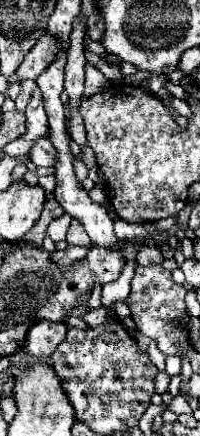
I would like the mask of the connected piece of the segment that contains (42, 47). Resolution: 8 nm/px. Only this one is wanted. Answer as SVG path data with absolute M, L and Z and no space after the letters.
M45 33L35 47L27 53L25 61L19 65L17 69L17 79L19 81L27 81L27 79L37 79L47 67L49 63L55 59L55 53L59 51L59 43L57 39L53 39L49 33Z

